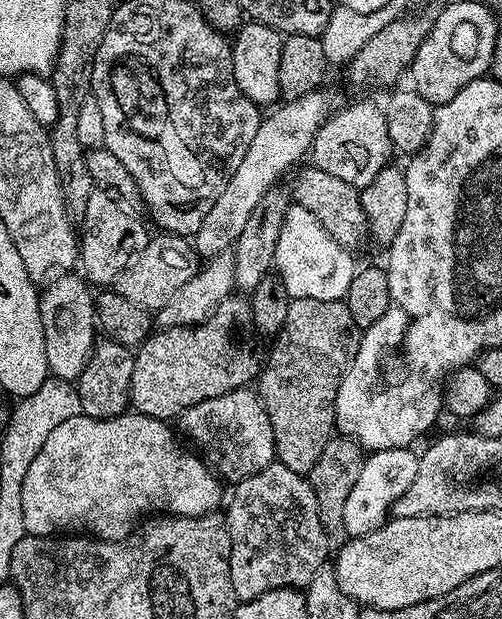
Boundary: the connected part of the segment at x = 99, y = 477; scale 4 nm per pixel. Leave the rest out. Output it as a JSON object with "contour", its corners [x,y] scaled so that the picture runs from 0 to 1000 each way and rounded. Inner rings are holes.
{"contour":[[[251,666],[227,675],[175,675],[171,669],[161,667],[147,677],[131,679],[125,685],[118,685],[114,691],[104,693],[100,704],[86,716],[86,724],[80,725],[78,733],[64,745],[62,756],[56,758],[54,769],[48,771],[46,777],[44,814],[54,863],[86,866],[88,869],[177,864],[199,869],[203,876],[235,876],[239,869],[263,863],[291,834],[337,832],[357,837],[386,837],[398,830],[426,829],[444,811],[444,801],[440,808],[442,780],[432,767],[410,753],[406,740],[394,737],[382,725],[376,725],[378,729],[367,727],[353,716],[353,708],[337,696],[337,688],[335,680],[271,666]]]}

